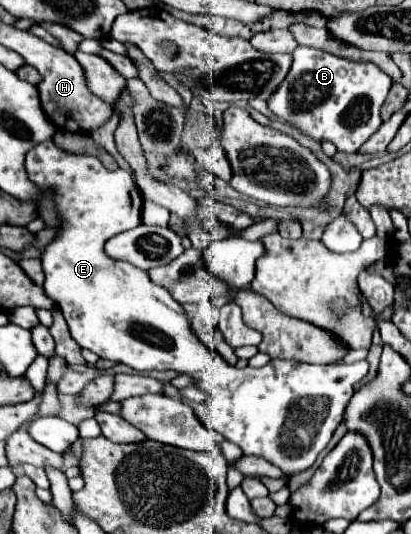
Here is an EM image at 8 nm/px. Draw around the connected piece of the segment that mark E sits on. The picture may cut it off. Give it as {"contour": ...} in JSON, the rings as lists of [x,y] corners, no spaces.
{"contour":[[[44,141],[26,153],[26,171],[38,187],[52,187],[56,191],[56,207],[64,219],[60,235],[42,253],[42,267],[46,273],[44,293],[60,307],[72,339],[102,359],[124,363],[138,371],[172,369],[190,375],[194,387],[208,393],[208,401],[202,403],[202,415],[198,417],[212,431],[220,433],[226,441],[236,443],[244,455],[262,457],[276,465],[284,475],[296,475],[308,469],[316,461],[318,453],[328,445],[336,427],[342,423],[344,411],[354,395],[354,387],[366,379],[370,363],[362,359],[346,365],[310,365],[288,359],[272,359],[260,369],[238,369],[228,365],[220,355],[212,353],[200,337],[194,335],[184,307],[168,291],[164,291],[164,287],[156,285],[146,271],[104,255],[106,237],[114,237],[142,223],[142,195],[128,171],[108,171],[96,157],[64,153],[52,141]]]}

